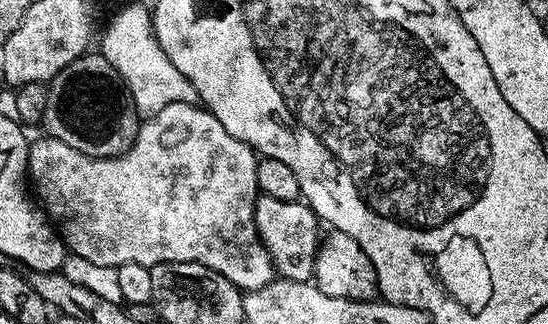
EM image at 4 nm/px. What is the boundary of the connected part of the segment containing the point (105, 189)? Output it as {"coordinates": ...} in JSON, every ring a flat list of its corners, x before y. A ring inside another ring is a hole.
{"coordinates":[[184,102,164,106,164,110,160,110,155,116,145,117,139,123,136,138,126,151,118,156,109,156,108,158,89,156,80,150,72,150,72,146,60,142,55,136,43,135,41,139,38,141,35,139,30,146,28,180,36,196,36,191,38,191,37,199,40,201,41,207,47,217,56,225,57,231,71,253,87,259,88,262,95,263,96,266,114,268,124,266,128,262,136,262,148,269,153,268,156,264,192,262,200,266,208,266,212,270,224,274,224,278,228,278,236,287,241,288,243,293,268,288,275,283,274,263,269,250,264,246,262,239,258,237,256,230,256,202,260,195,257,178,259,157,246,141,228,134,228,130,224,130,224,126,220,126,220,122,210,113,209,108,203,108,197,103,185,104]]}

